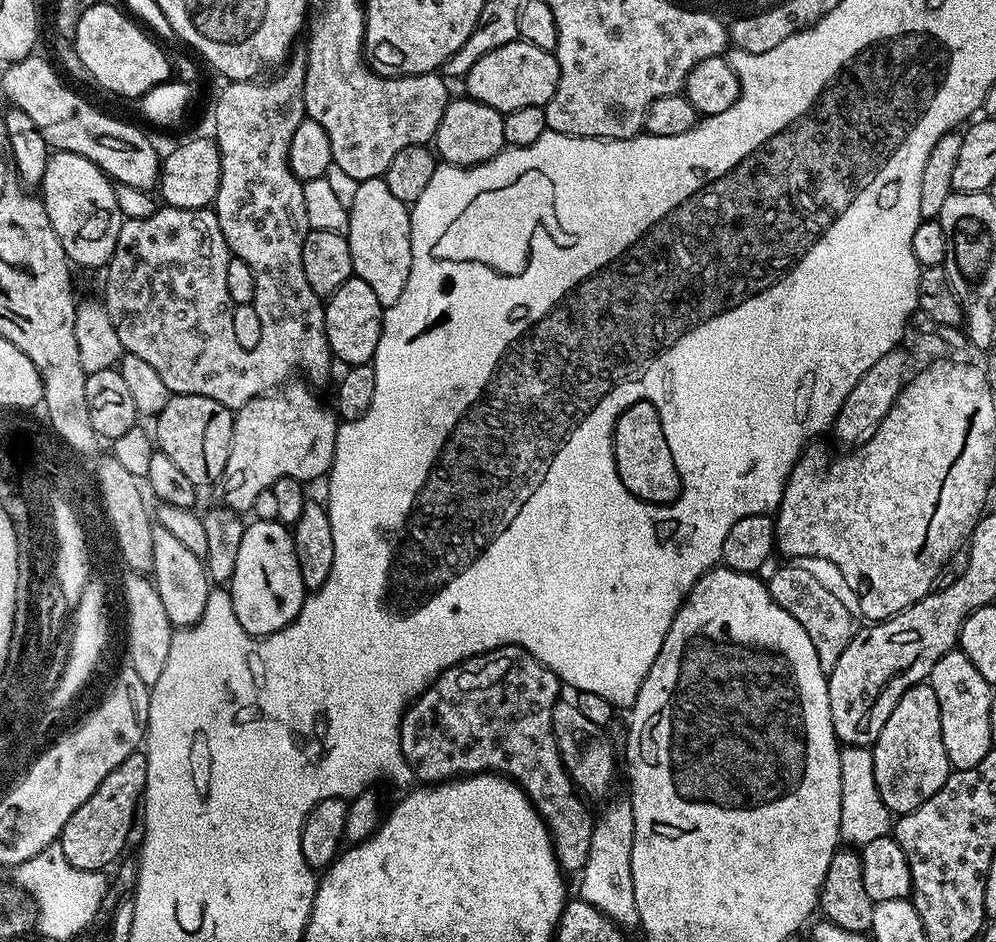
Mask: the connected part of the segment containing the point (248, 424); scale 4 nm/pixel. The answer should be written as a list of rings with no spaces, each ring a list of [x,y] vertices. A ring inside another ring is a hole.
[[[300,382],[285,383],[235,409],[230,458],[226,458],[226,470],[218,481],[223,507],[244,514],[254,506],[254,498],[278,478],[309,482],[332,471],[338,417],[331,407],[320,405],[307,383],[296,383]]]

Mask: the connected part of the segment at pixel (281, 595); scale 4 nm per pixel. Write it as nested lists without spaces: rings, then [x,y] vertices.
[[[253,519],[242,534],[242,546],[238,546],[238,562],[230,581],[232,609],[242,626],[251,636],[269,636],[286,625],[300,613],[306,599],[302,574],[298,570],[298,554],[294,550],[292,533],[279,520]]]

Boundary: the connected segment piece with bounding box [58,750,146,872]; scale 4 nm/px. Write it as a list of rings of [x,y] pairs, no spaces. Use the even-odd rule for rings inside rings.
[[[143,751],[131,752],[106,778],[102,778],[98,790],[70,814],[70,822],[60,832],[58,846],[73,867],[78,870],[100,871],[107,869],[107,864],[115,865],[125,855],[124,847],[128,844],[128,835],[132,832],[132,823],[137,823],[138,813],[142,808],[144,787],[146,786],[146,758]]]

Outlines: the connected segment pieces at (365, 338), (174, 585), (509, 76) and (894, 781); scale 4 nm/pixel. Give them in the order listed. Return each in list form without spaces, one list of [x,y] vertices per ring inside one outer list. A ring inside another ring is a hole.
[[[354,274],[332,296],[327,297],[324,306],[328,351],[341,365],[372,364],[376,358],[378,342],[384,325],[384,309],[374,295],[374,290]]]
[[[153,527],[154,562],[151,579],[162,598],[163,609],[172,623],[173,629],[189,628],[198,618],[202,618],[202,610],[206,610],[206,598],[210,591],[208,571],[204,568],[201,553],[196,552],[180,536],[175,536],[168,528]]]
[[[518,39],[506,46],[498,46],[498,50],[490,50],[490,54],[482,54],[482,58],[470,66],[462,84],[471,99],[505,113],[522,110],[522,106],[543,108],[550,102],[559,77],[560,67],[553,53],[538,50],[538,46],[530,46],[525,40]]]
[[[928,683],[915,684],[902,698],[898,706],[886,718],[882,734],[871,745],[874,782],[882,802],[892,814],[903,814],[922,806],[946,782],[950,765],[946,758],[946,746],[942,746],[942,722],[938,714],[938,698]]]

